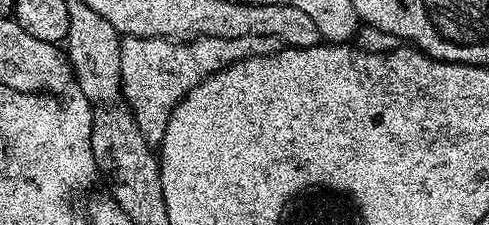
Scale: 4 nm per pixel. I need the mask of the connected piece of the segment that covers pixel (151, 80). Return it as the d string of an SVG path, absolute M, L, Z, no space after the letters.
M129 37L120 42L120 80L122 82L122 97L141 133L149 142L158 143L164 138L166 123L174 111L174 107L194 87L198 87L211 73L233 65L236 61L244 61L269 52L270 45L263 37L243 37L242 39L222 39L221 37L195 37L190 42L177 41L170 37Z

